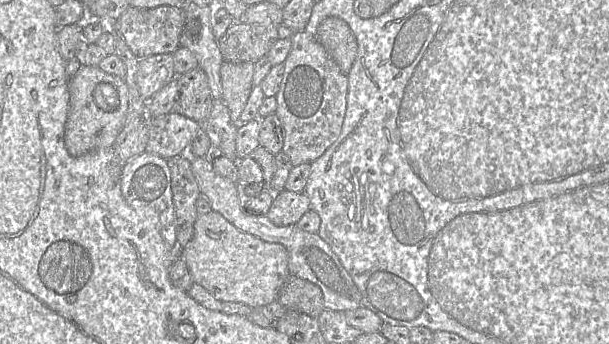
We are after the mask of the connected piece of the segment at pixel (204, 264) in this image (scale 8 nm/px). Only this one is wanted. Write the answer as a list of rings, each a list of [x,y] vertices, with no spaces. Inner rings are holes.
[[[214,210],[198,216],[193,237],[182,248],[181,258],[186,262],[194,282],[204,287],[215,298],[221,301],[242,302],[251,307],[262,307],[276,301],[280,287],[290,276],[288,251],[282,244],[267,242],[240,230]]]

